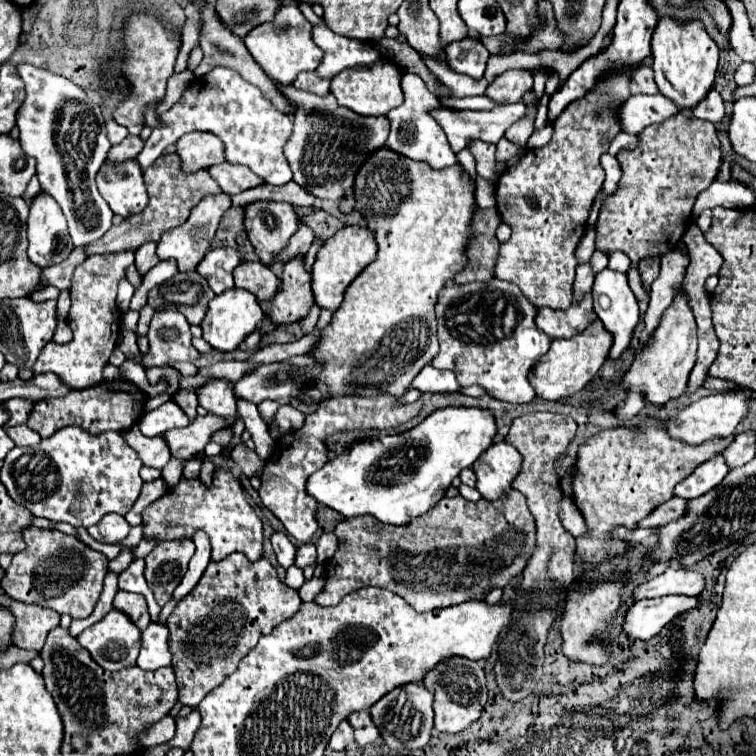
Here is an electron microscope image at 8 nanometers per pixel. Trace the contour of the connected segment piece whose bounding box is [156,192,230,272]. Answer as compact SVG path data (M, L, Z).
M218 194L218 196L210 196L210 198L204 198L190 214L190 218L174 228L174 230L168 230L162 234L160 242L158 242L158 258L160 260L166 260L166 258L174 258L178 262L178 270L180 272L190 272L198 266L198 262L204 258L204 254L210 250L210 242L218 230L218 224L224 216L224 212L230 208L230 196L228 194Z

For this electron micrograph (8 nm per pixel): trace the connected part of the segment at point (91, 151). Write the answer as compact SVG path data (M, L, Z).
M20 64L18 74L26 86L26 100L18 108L16 126L20 128L20 146L38 162L38 178L42 190L60 204L74 246L86 246L102 238L110 226L114 212L104 202L96 186L96 174L112 148L100 104L88 96L84 88L62 74Z

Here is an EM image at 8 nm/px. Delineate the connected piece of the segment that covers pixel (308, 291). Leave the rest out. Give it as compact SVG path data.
M296 256L284 266L282 288L272 298L268 316L276 324L290 324L308 316L312 306L314 306L312 274L304 268L304 256Z

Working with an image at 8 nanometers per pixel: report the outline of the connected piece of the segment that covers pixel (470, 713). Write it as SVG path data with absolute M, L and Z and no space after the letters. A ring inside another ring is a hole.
M452 656L450 662L442 662L438 664L434 670L428 670L422 686L426 686L426 690L434 696L434 728L440 732L460 732L464 730L468 724L472 724L474 720L478 720L482 706L486 704L486 676L484 670L480 666L478 660L466 660L466 658L456 658ZM456 678L470 678L470 686L466 690L462 690L464 686L460 686L456 682Z

